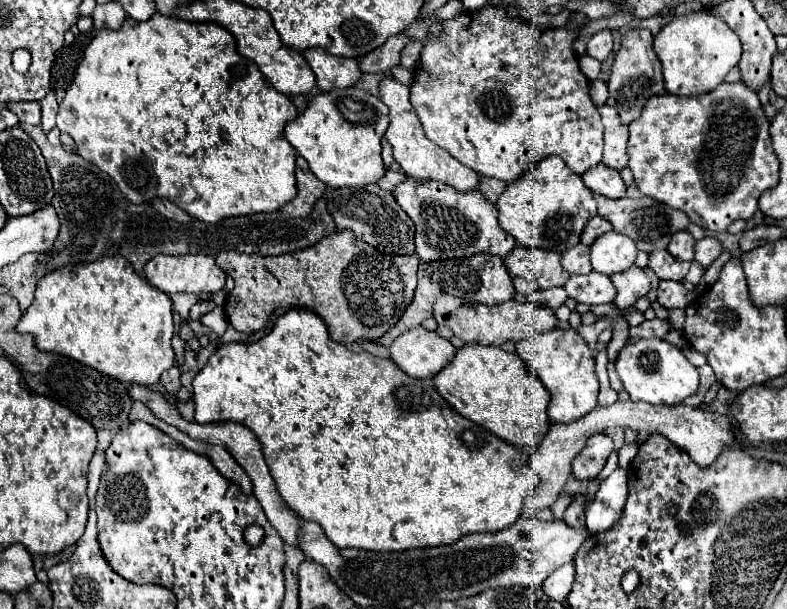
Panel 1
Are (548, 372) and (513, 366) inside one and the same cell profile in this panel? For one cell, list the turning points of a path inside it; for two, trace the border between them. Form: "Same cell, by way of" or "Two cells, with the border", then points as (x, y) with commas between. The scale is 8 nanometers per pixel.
Two cells, with the border (516, 352), (524, 360), (526, 367), (542, 380), (545, 388), (550, 392), (547, 414), (551, 423)

